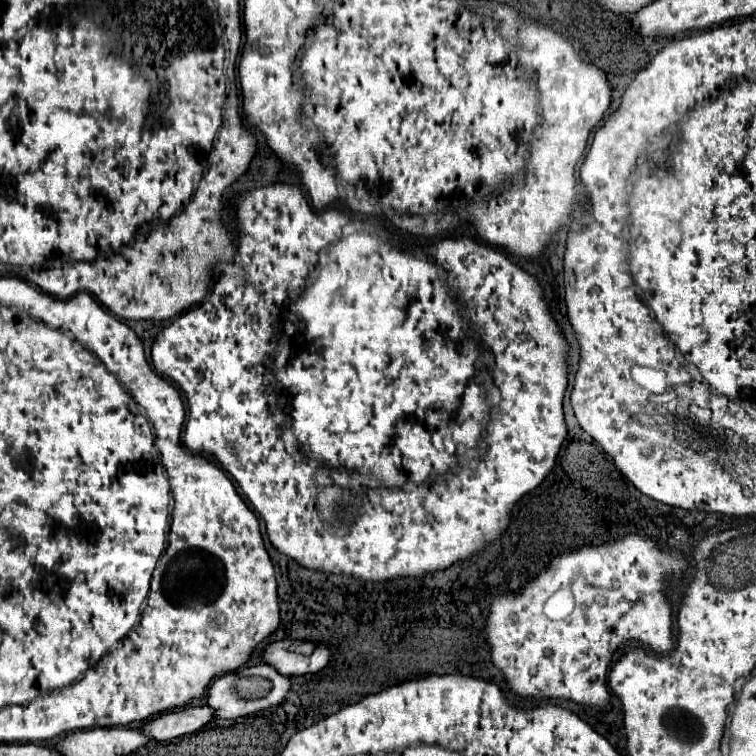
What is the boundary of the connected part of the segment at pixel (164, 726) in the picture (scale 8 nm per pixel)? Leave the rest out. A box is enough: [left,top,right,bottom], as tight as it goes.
[141,706,211,742]

